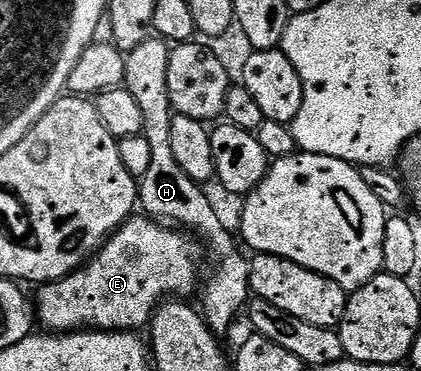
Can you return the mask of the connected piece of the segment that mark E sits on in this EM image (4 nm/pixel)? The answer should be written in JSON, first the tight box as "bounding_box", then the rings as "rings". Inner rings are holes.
{"bounding_box":[37,215,199,334],"rings":[[[135,215],[81,268],[62,280],[54,280],[37,289],[37,323],[41,327],[43,324],[46,327],[43,329],[50,334],[145,329],[167,298],[190,298],[194,291],[199,291],[197,247],[199,245],[193,235],[182,230],[171,230],[165,223],[145,215]]]}

